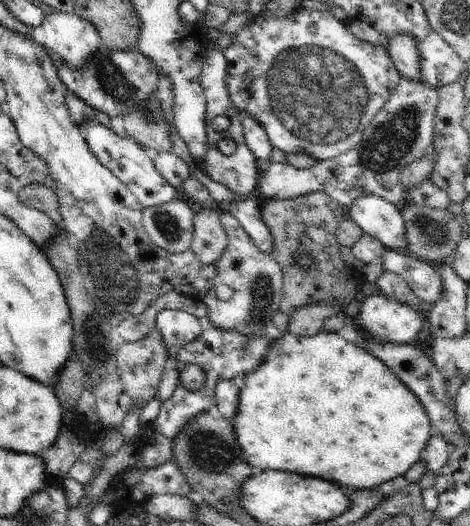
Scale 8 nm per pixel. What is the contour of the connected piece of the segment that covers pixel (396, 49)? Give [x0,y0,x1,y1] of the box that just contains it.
[385,32,428,86]

